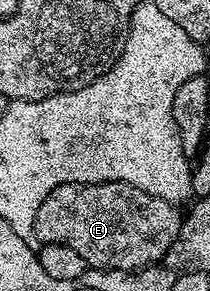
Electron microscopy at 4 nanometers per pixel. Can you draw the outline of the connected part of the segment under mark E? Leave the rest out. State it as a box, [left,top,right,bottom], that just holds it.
[32,182,182,272]

